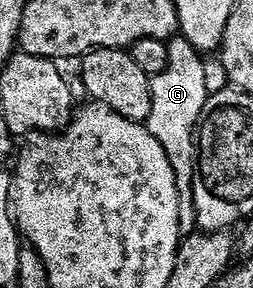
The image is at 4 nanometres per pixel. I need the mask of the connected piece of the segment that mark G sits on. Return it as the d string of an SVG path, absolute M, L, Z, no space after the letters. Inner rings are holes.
M180 34L168 41L169 53L162 72L151 80L151 114L147 127L163 146L167 162L175 172L175 182L179 190L179 222L182 233L194 231L197 222L197 211L193 202L193 177L195 175L195 157L197 145L195 133L201 122L201 111L211 95L211 87L205 81L205 64L202 53L187 42Z

